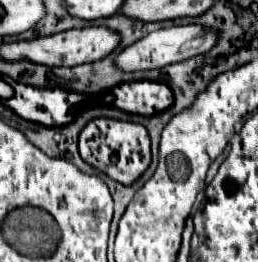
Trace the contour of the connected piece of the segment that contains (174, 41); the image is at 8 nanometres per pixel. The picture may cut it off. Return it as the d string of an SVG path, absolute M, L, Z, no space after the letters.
M183 25L183 27L167 27L167 29L159 29L149 33L147 37L139 39L137 43L125 47L117 57L115 57L115 67L127 73L133 71L145 71L145 69L161 69L197 55L205 55L217 41L217 33L213 33L207 27L201 25Z

